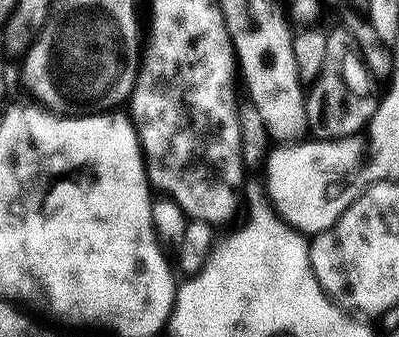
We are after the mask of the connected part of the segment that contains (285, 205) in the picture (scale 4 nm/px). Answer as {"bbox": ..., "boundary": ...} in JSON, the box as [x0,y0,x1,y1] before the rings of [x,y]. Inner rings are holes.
{"bbox":[265,137,365,237],"boundary":[[[351,137],[334,141],[320,138],[319,143],[296,141],[290,145],[279,145],[267,159],[267,183],[265,190],[272,207],[296,230],[308,237],[322,236],[330,232],[335,222],[350,205],[349,191],[345,181],[365,169],[361,159],[360,144]]]}

